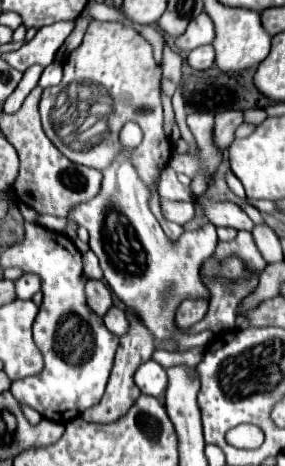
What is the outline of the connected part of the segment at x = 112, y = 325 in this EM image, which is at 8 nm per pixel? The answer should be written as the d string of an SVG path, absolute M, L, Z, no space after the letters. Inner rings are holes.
M111 306L111 310L107 310L107 314L103 316L103 322L105 322L107 330L111 330L117 336L125 334L127 332L127 326L129 326L127 314L121 308L117 308L117 306Z

